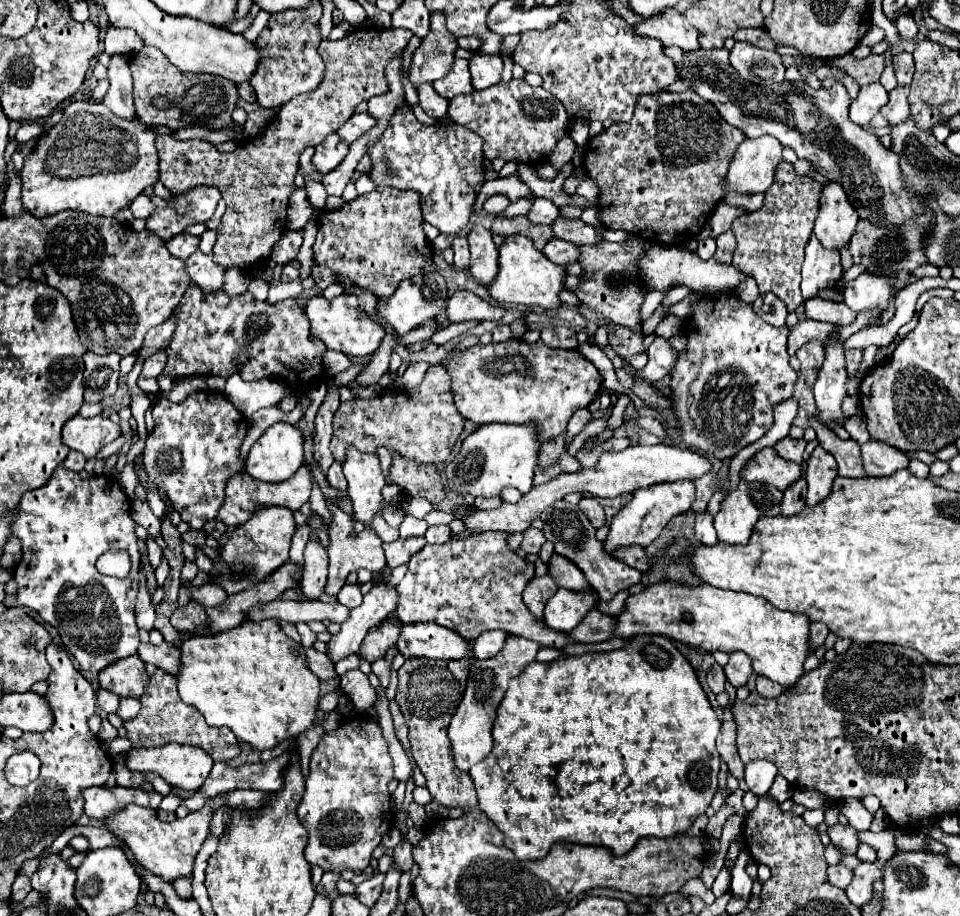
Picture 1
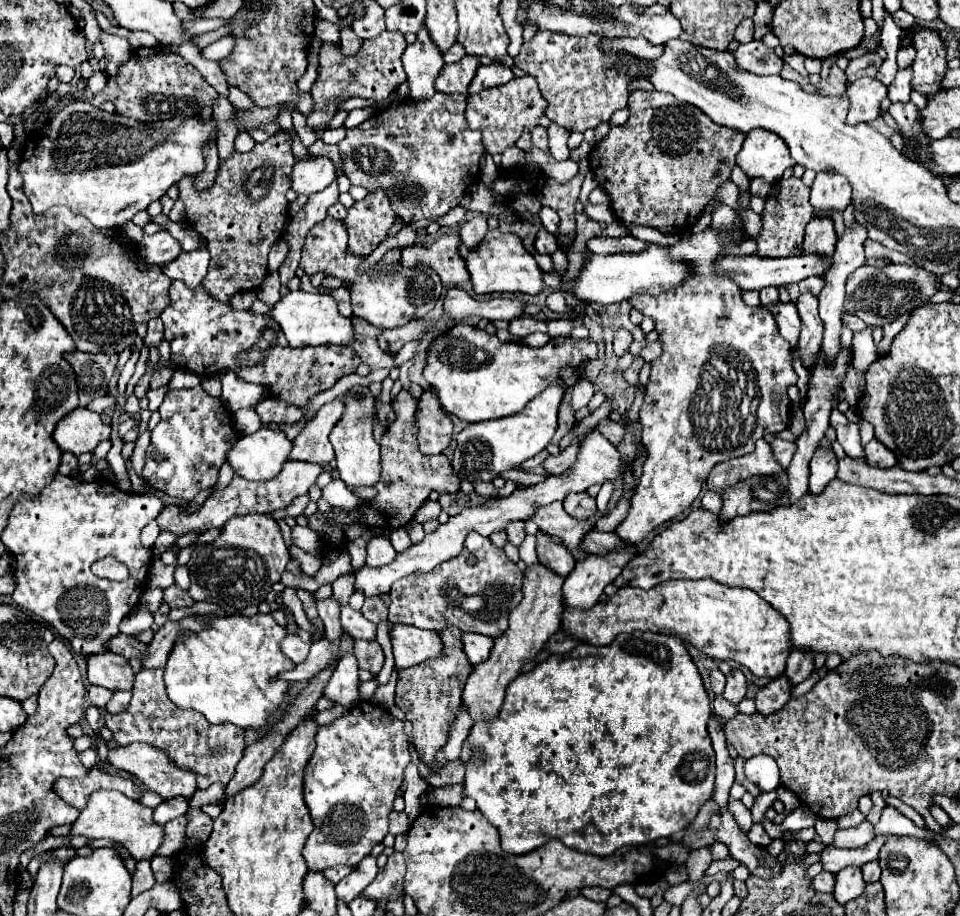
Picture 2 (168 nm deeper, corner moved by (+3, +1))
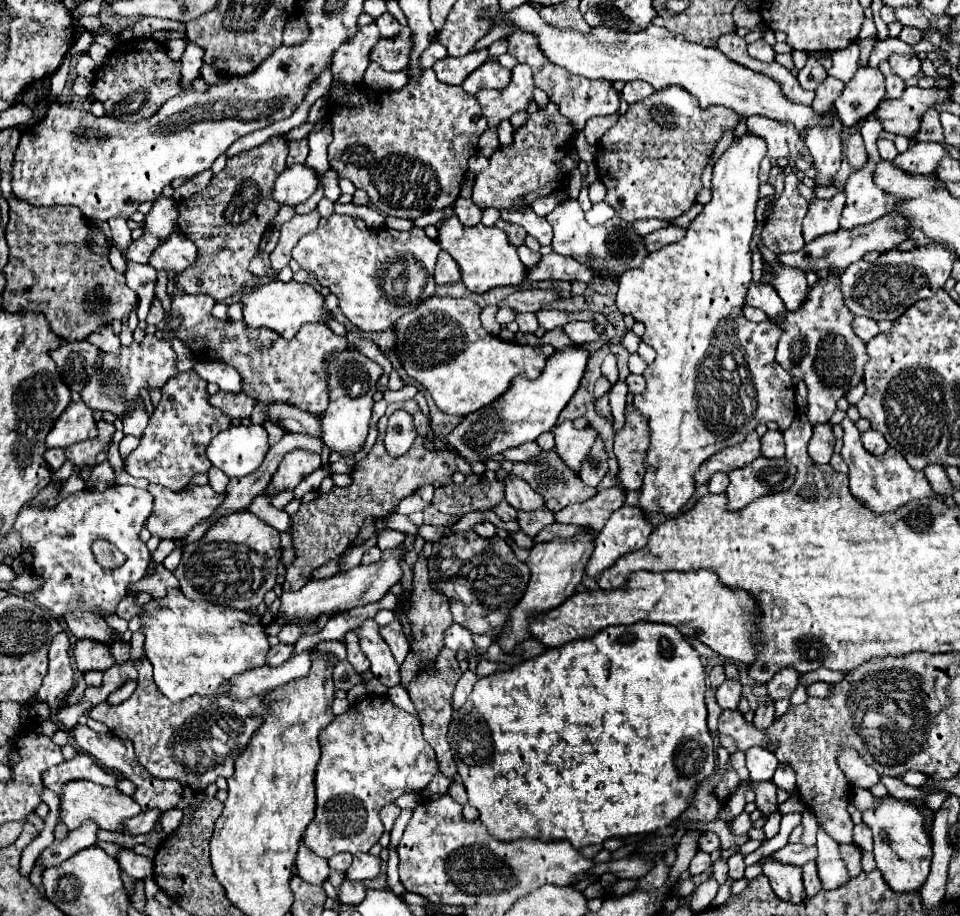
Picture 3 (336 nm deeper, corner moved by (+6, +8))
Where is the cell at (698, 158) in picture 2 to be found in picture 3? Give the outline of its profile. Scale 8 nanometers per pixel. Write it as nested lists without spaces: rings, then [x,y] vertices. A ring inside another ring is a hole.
[[[663,88],[649,98],[629,104],[629,110],[619,118],[619,122],[603,134],[603,138],[597,142],[597,170],[599,180],[607,188],[605,202],[615,210],[615,214],[627,222],[635,220],[661,220],[661,222],[673,222],[683,212],[687,212],[693,204],[697,194],[701,192],[701,172],[713,154],[719,138],[725,130],[733,130],[737,126],[737,114],[723,106],[711,106],[711,108],[699,108],[699,102],[689,92],[683,92],[683,88]]]

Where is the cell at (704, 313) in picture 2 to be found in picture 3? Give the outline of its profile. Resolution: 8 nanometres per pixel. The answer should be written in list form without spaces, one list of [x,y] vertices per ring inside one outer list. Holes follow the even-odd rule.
[[[749,132],[743,134],[741,138],[735,138],[733,144],[723,152],[723,156],[715,162],[713,168],[713,180],[711,180],[711,192],[713,192],[713,200],[703,208],[703,212],[689,224],[687,236],[675,244],[669,244],[667,248],[661,248],[657,252],[651,252],[641,268],[633,268],[627,270],[619,276],[617,284],[619,284],[619,292],[617,292],[617,308],[621,314],[631,314],[637,322],[645,324],[645,334],[643,334],[643,342],[649,344],[651,348],[655,348],[657,358],[653,364],[647,366],[645,370],[645,380],[647,380],[647,390],[639,396],[635,396],[633,404],[637,406],[637,410],[649,420],[649,428],[651,428],[651,446],[649,446],[649,454],[645,460],[645,478],[643,478],[643,488],[641,488],[641,498],[639,504],[645,512],[663,512],[663,514],[675,514],[679,508],[683,508],[687,504],[687,500],[693,496],[695,492],[695,480],[693,474],[699,470],[699,466],[711,458],[715,452],[727,448],[727,446],[735,446],[739,442],[745,440],[745,436],[749,432],[753,432],[759,424],[767,424],[767,422],[777,422],[779,430],[789,428],[791,420],[797,414],[797,406],[795,406],[795,384],[793,378],[787,370],[783,370],[777,362],[775,362],[775,350],[777,350],[777,340],[781,336],[781,330],[771,324],[769,320],[755,324],[749,322],[743,312],[741,312],[741,302],[745,298],[745,292],[751,284],[751,248],[749,242],[753,238],[753,230],[757,226],[755,222],[755,204],[759,200],[759,162],[763,160],[763,156],[767,154],[767,144],[763,144],[763,140],[759,140],[759,136],[751,136]]]

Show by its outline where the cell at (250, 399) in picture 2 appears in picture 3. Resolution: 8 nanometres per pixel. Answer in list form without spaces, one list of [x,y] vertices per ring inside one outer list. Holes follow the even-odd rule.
[[[197,362],[193,370],[203,378],[205,382],[217,384],[223,392],[241,392],[241,376],[235,368],[223,364],[223,362]]]

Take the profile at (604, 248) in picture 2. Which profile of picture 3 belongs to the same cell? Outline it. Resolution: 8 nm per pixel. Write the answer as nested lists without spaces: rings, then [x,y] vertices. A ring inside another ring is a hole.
[[[669,224],[661,230],[655,230],[655,232],[647,234],[645,236],[645,246],[647,246],[647,250],[655,252],[655,250],[667,246],[667,244],[673,244],[675,240],[681,240],[685,236],[685,232],[687,232],[687,228],[677,226],[677,224]]]

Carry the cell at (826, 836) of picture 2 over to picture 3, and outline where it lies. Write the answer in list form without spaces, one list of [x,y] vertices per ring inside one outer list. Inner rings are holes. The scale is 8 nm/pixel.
[[[823,830],[817,832],[817,872],[819,872],[819,880],[823,890],[835,890],[839,886],[843,886],[849,880],[847,868],[839,856],[839,844],[827,836]]]

